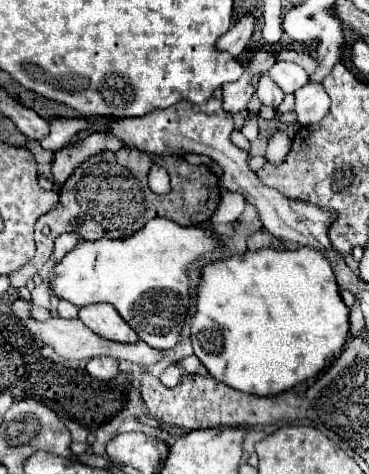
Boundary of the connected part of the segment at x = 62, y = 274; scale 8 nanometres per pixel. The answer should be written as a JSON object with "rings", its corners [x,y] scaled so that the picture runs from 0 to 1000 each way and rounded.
{"rings":[[[423,460],[369,494],[331,506],[217,511],[163,553],[136,582],[136,616],[206,650],[293,637],[379,709],[423,738],[472,734],[509,662],[509,582],[504,570],[547,536],[591,523],[575,489],[542,477],[482,477],[466,464]]]}

